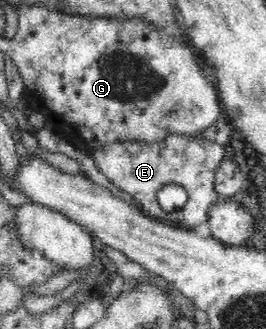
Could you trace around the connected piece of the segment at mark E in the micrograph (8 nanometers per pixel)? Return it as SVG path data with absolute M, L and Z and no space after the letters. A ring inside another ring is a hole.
M169 134L158 142L120 141L100 145L93 150L93 155L96 167L105 174L105 177L117 188L131 194L141 206L141 210L149 217L163 219L164 222L190 231L197 229L202 223L209 223L210 205L217 203L219 197L214 185L215 169L218 169L219 163L225 159L225 145L207 140L201 134ZM168 184L181 185L187 191L189 199L181 211L167 212L159 204L157 191Z

